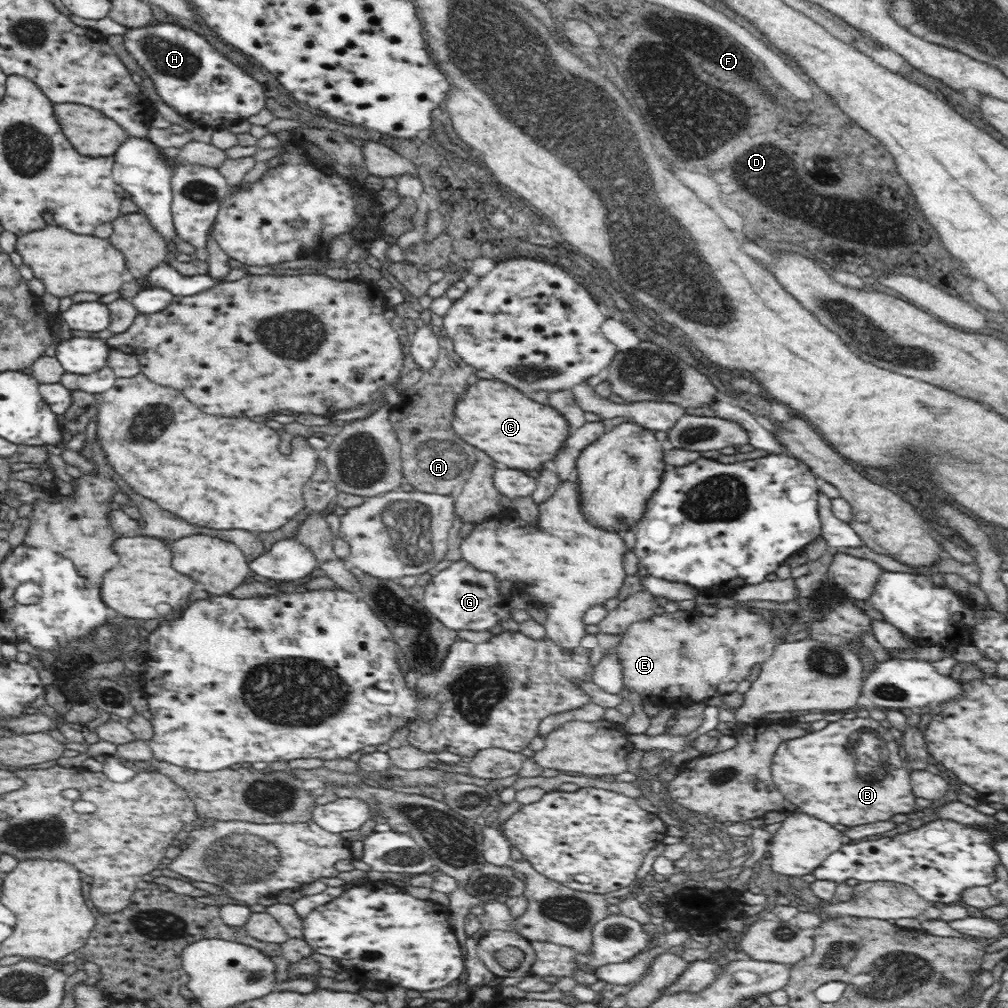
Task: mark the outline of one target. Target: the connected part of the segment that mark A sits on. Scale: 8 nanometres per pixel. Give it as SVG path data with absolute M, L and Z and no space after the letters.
M438 334L440 345L439 356L435 365L421 373L416 384L408 387L401 395L401 402L392 408L389 421L398 434L401 445L402 471L405 482L413 485L416 491L439 495L460 494L461 486L472 475L472 468L476 465L476 447L460 439L452 430L452 420L455 419L455 406L460 397L466 393L470 385L475 385L480 379L476 377L476 368L465 364L456 354L451 338Z

